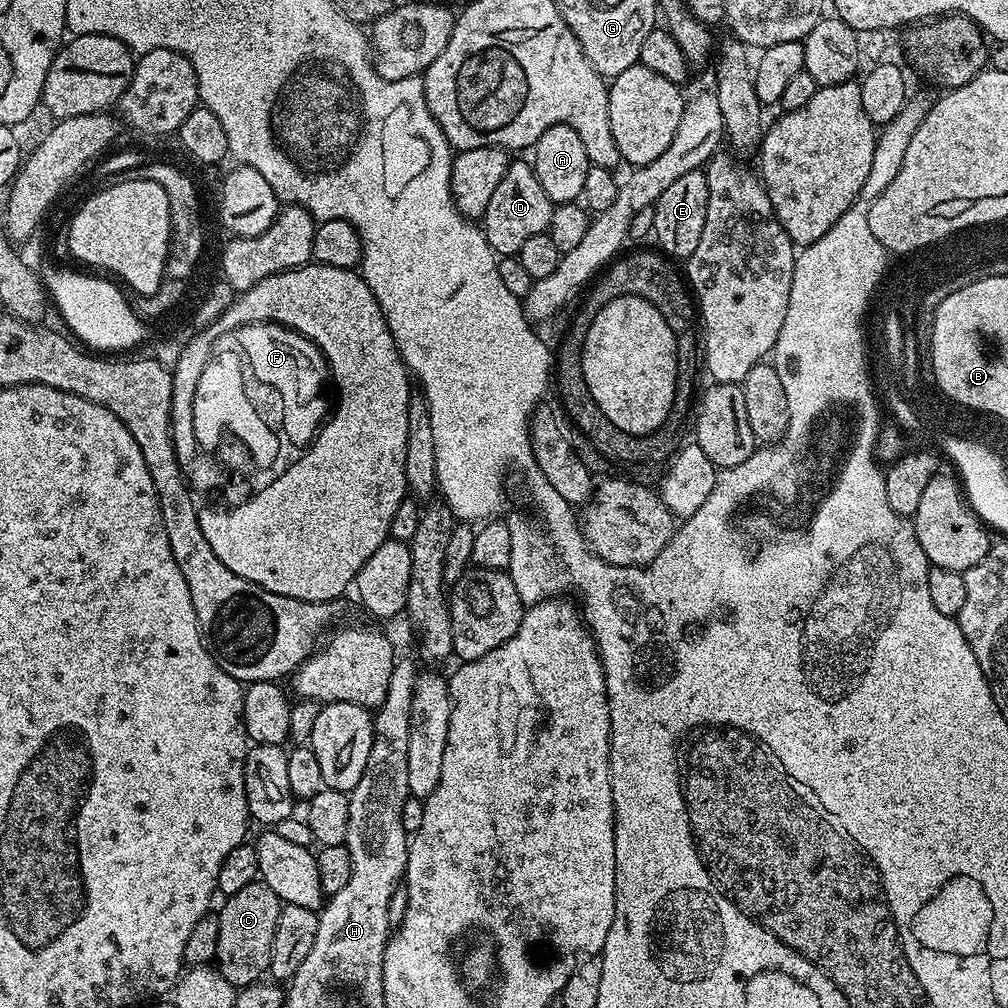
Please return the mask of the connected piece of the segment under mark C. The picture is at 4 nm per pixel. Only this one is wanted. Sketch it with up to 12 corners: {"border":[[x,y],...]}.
{"border":[[262,882],[218,909],[222,978],[239,990],[270,966],[282,901]]}

